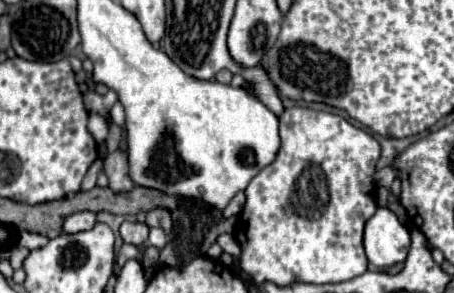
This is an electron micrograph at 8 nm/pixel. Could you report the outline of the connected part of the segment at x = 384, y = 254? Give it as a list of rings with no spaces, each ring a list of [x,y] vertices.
[[[379,208],[365,224],[363,246],[367,260],[377,268],[403,262],[411,246],[409,230],[389,208]]]

